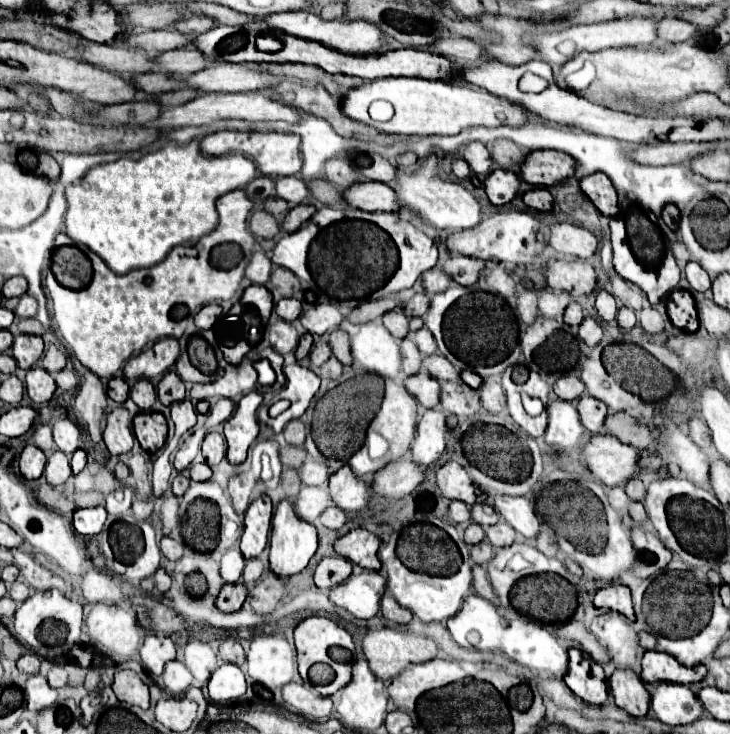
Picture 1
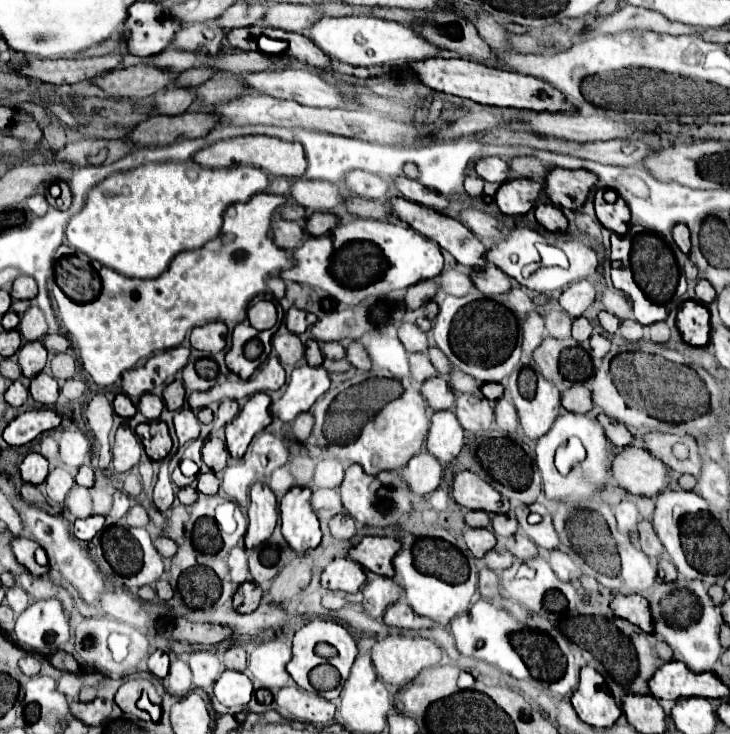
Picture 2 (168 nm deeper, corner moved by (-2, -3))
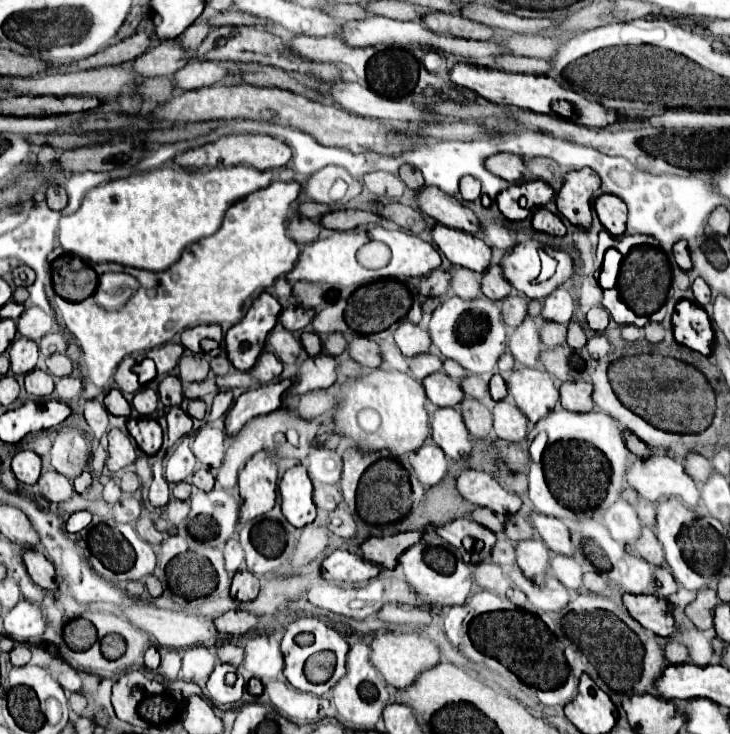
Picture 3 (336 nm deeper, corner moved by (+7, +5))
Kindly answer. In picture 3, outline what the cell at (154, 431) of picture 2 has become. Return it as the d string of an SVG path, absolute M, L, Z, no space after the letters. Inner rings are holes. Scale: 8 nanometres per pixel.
M129 418L127 430L145 454L157 454L157 450L161 448L163 434L161 434L161 426L157 420L153 420L153 418Z

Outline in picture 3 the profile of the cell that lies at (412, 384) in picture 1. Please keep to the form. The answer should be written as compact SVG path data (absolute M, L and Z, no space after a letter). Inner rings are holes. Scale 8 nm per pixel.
M435 372L423 380L423 388L427 392L427 398L435 406L455 406L461 402L461 388L455 380L451 380L443 372Z

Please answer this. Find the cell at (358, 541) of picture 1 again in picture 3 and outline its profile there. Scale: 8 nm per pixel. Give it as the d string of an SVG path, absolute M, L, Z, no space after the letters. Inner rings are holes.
M401 532L395 536L371 536L359 546L359 554L383 568L395 568L397 556L415 544L421 538L421 532Z

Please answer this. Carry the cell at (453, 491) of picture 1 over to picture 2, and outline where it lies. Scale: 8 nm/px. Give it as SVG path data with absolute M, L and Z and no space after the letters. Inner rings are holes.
M458 472L452 484L454 500L468 510L484 510L488 514L506 514L510 504L478 474Z

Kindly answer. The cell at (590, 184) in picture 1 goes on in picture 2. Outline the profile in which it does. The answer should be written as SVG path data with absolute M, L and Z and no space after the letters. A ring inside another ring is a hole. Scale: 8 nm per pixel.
M596 190L594 196L594 208L596 208L596 216L602 222L604 228L616 232L618 236L628 232L628 224L630 224L630 210L626 208L626 202L618 196L614 204L604 200L604 190Z

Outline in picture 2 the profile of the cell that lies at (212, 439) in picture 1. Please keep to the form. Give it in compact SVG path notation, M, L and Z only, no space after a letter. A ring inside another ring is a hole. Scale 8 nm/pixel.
M208 438L204 448L202 448L202 458L204 458L206 466L212 472L220 472L220 470L224 470L226 462L230 458L230 452L226 450L224 440L220 440L220 438ZM210 448L216 448L216 450L210 450Z

